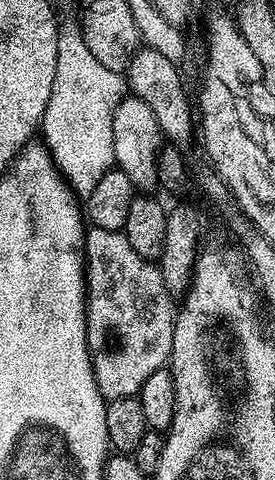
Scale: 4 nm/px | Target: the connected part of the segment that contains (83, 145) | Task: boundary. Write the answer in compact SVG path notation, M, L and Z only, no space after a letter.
M61 18L58 29L58 65L54 69L54 89L46 105L42 124L42 142L51 153L77 200L87 201L98 181L113 170L114 109L126 95L126 79L121 72L106 69L86 49L79 22Z

